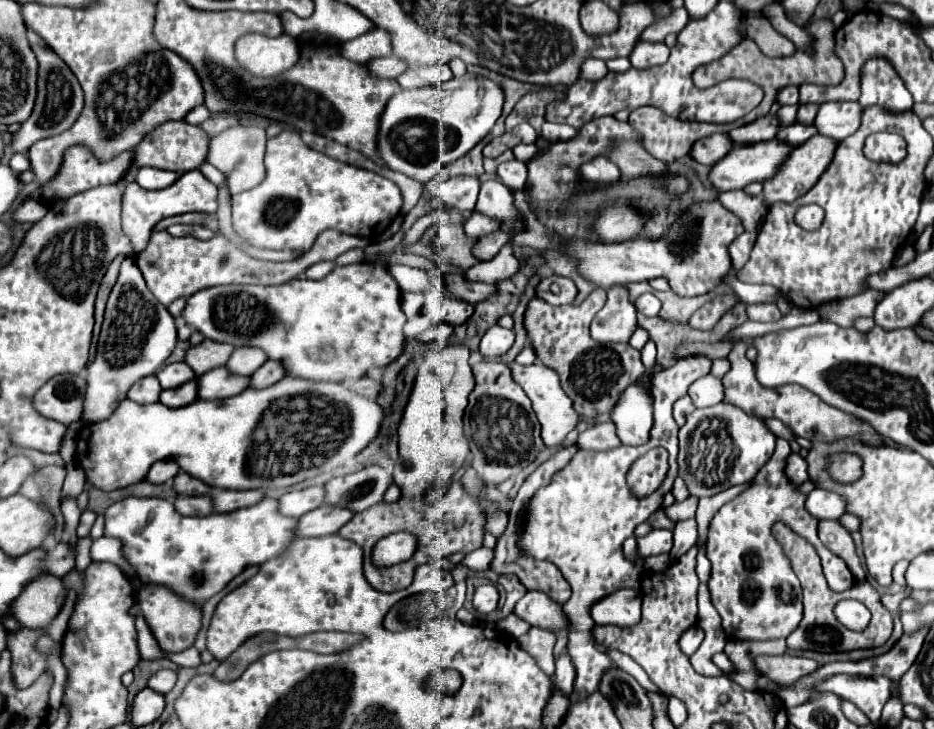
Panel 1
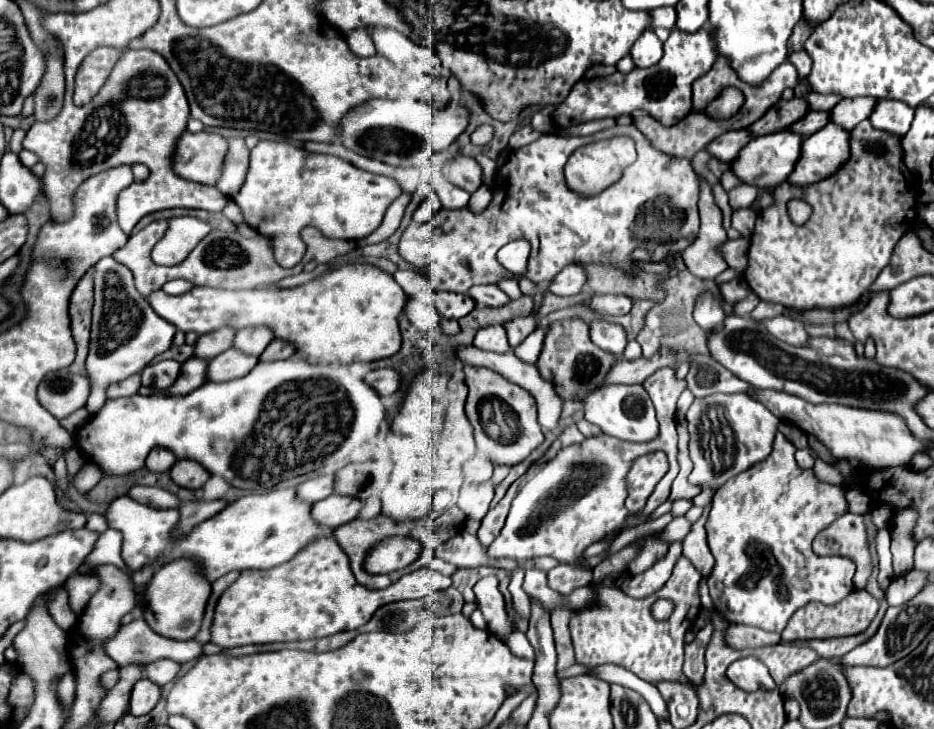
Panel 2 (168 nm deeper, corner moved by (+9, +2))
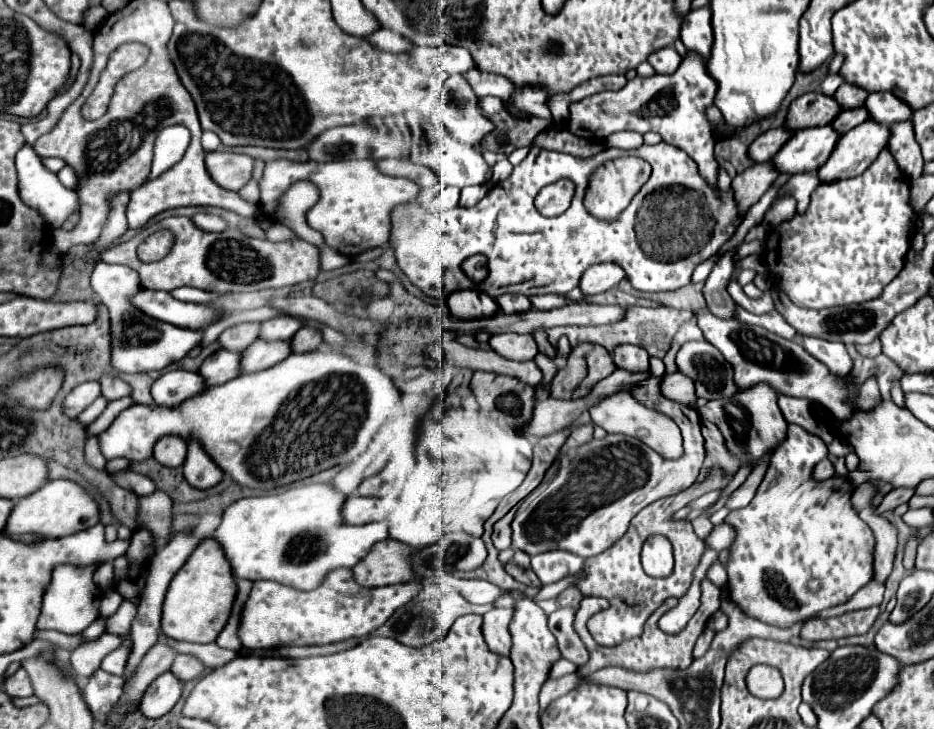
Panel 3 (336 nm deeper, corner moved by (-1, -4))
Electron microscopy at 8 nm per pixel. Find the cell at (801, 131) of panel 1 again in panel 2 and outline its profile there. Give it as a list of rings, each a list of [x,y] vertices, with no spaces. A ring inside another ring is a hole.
[[[809,111],[801,121],[797,121],[797,125],[793,125],[791,129],[797,129],[797,133],[805,133],[807,137],[813,135],[815,131],[823,129],[827,123],[831,121],[831,111]]]

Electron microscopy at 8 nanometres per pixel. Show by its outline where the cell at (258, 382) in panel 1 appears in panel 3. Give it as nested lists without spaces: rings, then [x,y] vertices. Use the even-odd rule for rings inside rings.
[[[301,327],[293,339],[291,339],[291,353],[307,353],[307,351],[315,351],[315,347],[321,343],[321,335],[315,329],[307,329]]]

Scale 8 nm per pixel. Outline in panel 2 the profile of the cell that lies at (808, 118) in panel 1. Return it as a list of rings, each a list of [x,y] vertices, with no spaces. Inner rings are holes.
[[[811,91],[809,97],[807,97],[811,109],[833,109],[839,101],[841,101],[841,95],[839,93],[815,93]]]

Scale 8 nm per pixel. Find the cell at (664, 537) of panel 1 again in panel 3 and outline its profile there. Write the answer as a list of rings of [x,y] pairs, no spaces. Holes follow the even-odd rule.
[[[727,525],[727,527],[723,527],[723,529],[713,527],[713,531],[705,537],[705,543],[707,543],[707,547],[709,547],[709,549],[723,551],[723,549],[721,549],[721,545],[731,545],[731,541],[735,539],[735,529],[733,529],[731,525]],[[713,531],[715,531],[715,533],[713,533]],[[713,537],[717,537],[717,539],[713,541]]]

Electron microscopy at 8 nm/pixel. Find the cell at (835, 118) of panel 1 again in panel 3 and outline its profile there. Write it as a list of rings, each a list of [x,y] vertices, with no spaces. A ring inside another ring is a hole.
[[[887,91],[871,93],[863,107],[867,107],[867,111],[871,111],[871,119],[875,119],[883,125],[907,121],[913,115],[909,105],[905,105],[901,99],[897,99],[893,93],[887,93]]]

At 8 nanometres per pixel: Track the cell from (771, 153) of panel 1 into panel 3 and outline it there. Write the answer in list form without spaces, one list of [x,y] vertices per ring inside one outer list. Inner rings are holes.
[[[831,125],[793,131],[791,139],[771,159],[771,165],[779,175],[815,171],[827,161],[837,139],[839,133]]]

